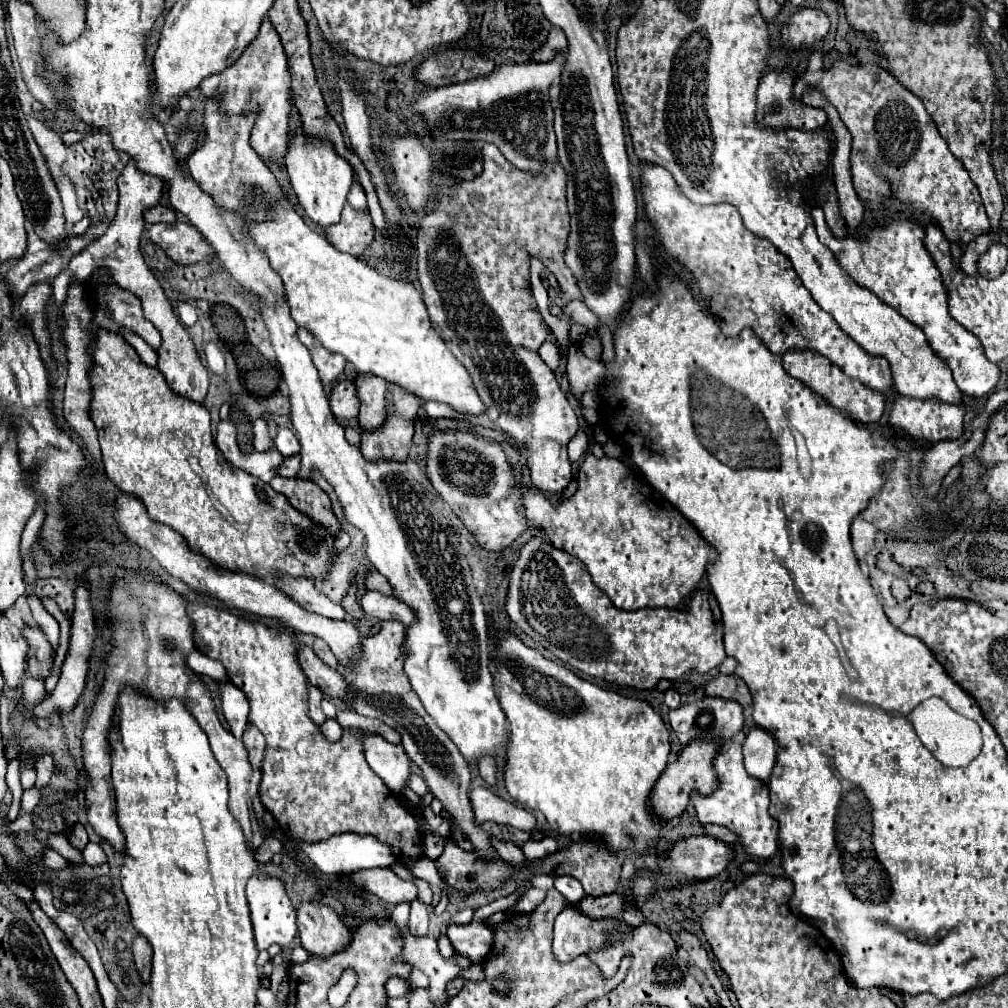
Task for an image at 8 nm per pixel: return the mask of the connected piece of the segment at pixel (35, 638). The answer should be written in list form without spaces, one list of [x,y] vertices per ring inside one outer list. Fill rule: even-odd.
[[[26,627],[22,631],[26,643],[28,643],[28,671],[32,677],[46,679],[52,669],[52,655],[50,655],[50,643],[40,627]]]

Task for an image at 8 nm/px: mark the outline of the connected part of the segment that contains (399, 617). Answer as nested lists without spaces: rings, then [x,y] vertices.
[[[366,591],[360,603],[362,603],[362,609],[378,621],[400,621],[404,627],[416,621],[416,615],[408,605],[404,605],[402,601],[396,601],[394,597],[382,595],[378,591]]]

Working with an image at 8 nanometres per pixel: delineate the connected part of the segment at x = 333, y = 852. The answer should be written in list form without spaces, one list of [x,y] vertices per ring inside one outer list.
[[[342,833],[342,835],[334,835],[326,841],[318,841],[318,843],[292,841],[292,847],[302,849],[312,859],[316,869],[326,873],[326,875],[338,875],[338,873],[348,875],[348,873],[354,873],[354,871],[360,871],[360,869],[370,869],[370,867],[390,867],[394,863],[390,845],[384,845],[384,841],[378,841],[372,835]]]

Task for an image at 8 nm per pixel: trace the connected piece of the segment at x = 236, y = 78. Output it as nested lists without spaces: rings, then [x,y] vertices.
[[[264,17],[258,37],[246,47],[240,59],[220,73],[220,87],[216,91],[226,113],[244,115],[250,109],[258,109],[258,119],[254,123],[250,145],[266,161],[284,161],[288,149],[288,121],[292,113],[290,101],[290,71],[280,37],[274,25]]]

